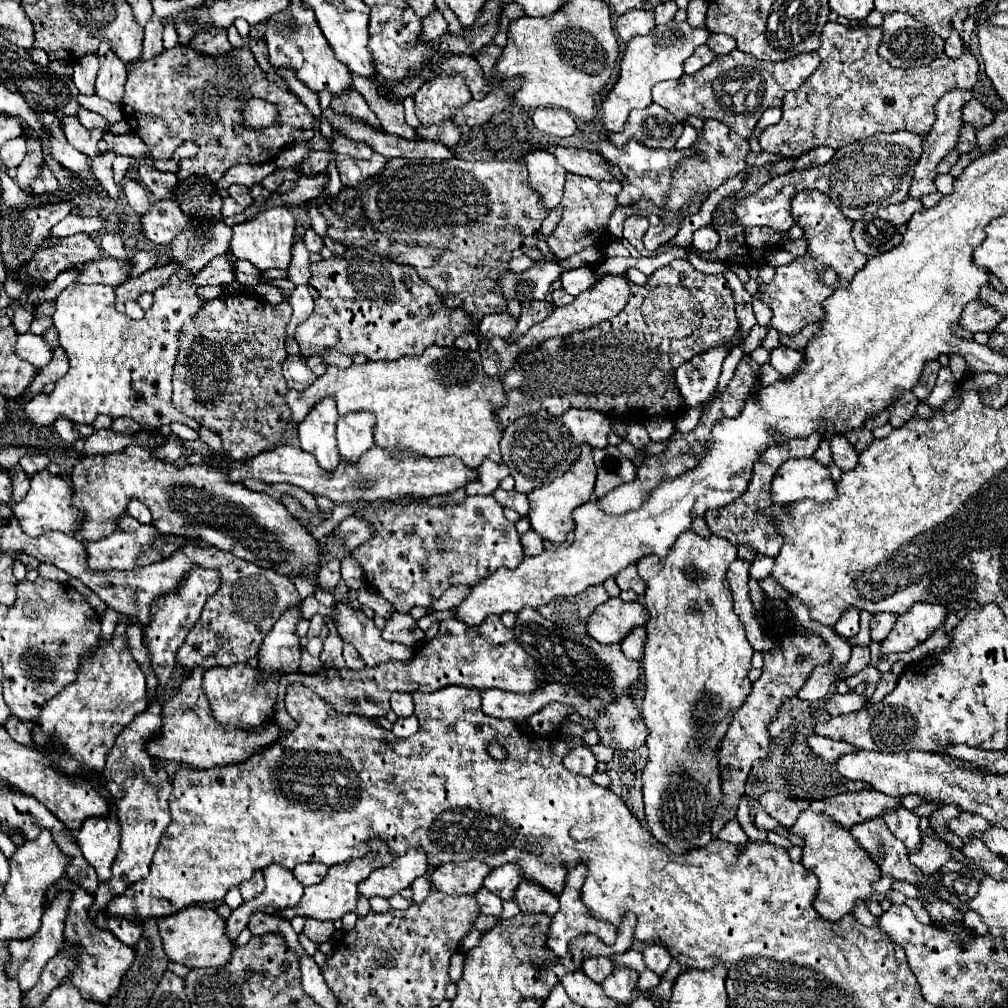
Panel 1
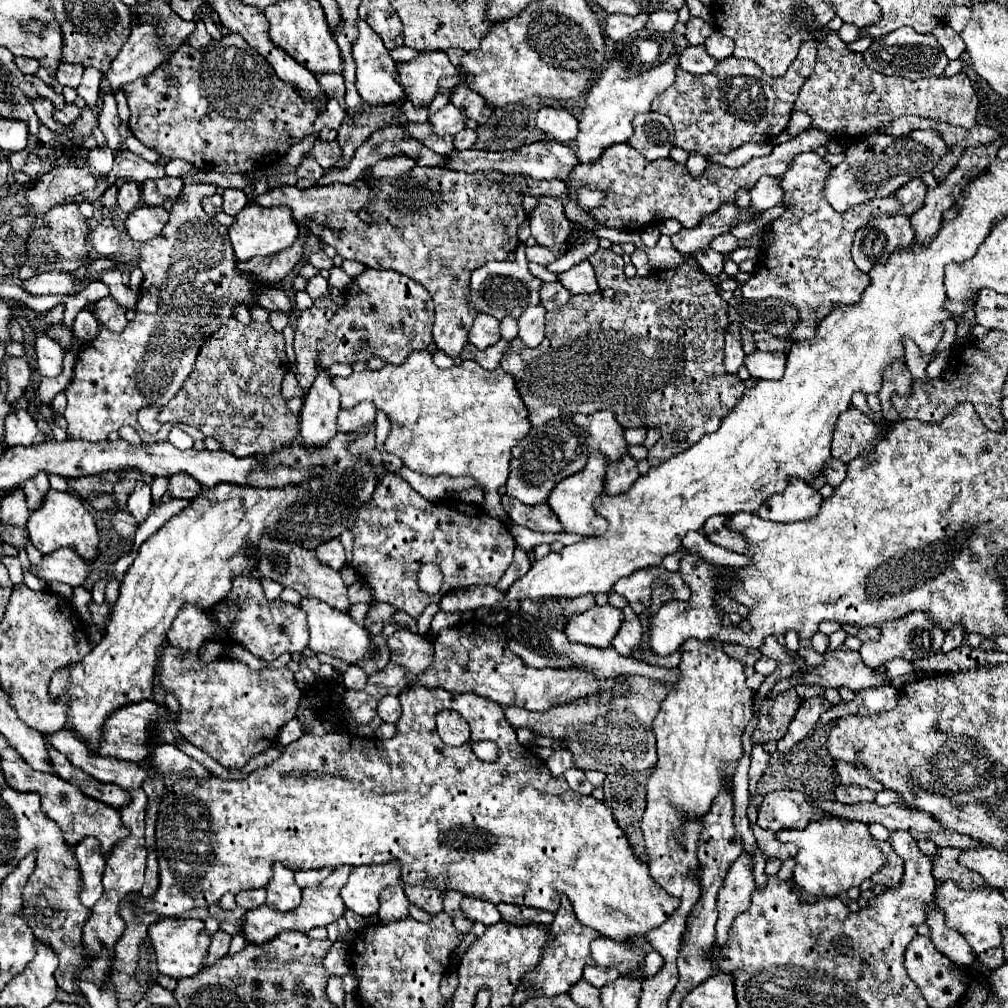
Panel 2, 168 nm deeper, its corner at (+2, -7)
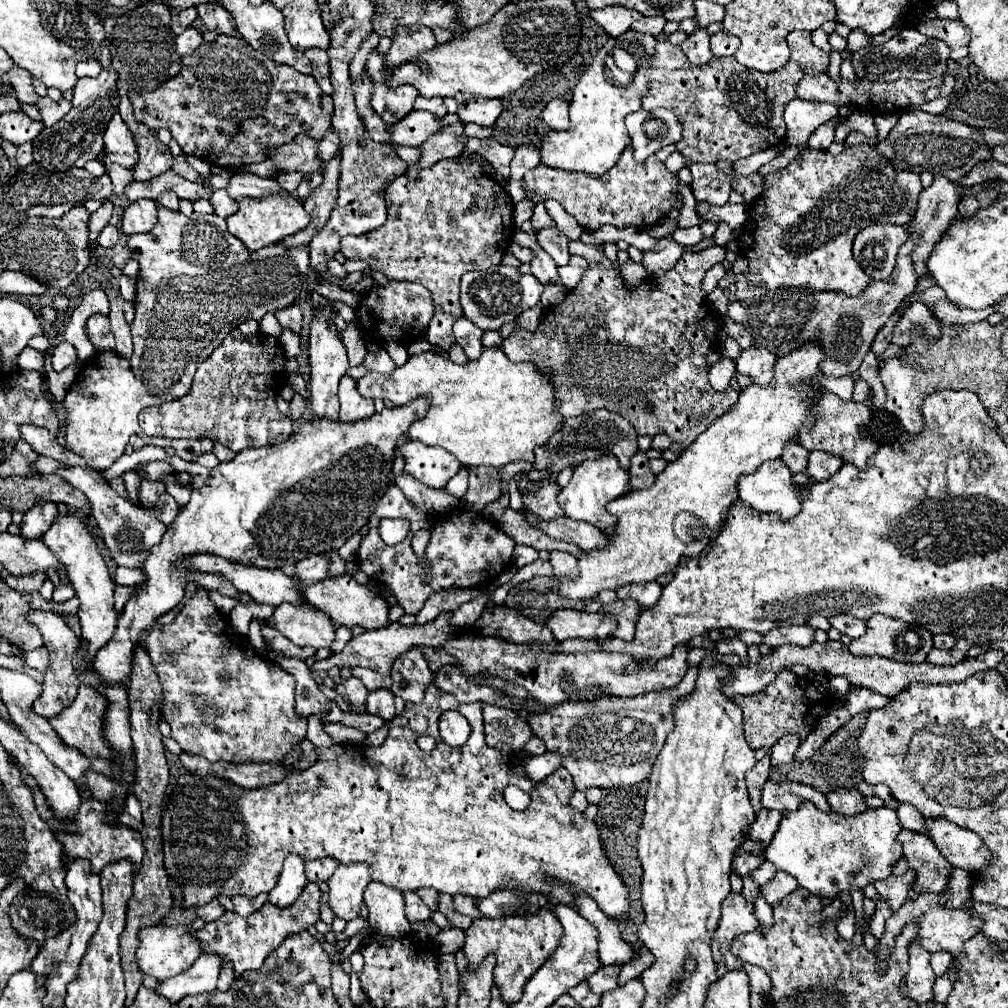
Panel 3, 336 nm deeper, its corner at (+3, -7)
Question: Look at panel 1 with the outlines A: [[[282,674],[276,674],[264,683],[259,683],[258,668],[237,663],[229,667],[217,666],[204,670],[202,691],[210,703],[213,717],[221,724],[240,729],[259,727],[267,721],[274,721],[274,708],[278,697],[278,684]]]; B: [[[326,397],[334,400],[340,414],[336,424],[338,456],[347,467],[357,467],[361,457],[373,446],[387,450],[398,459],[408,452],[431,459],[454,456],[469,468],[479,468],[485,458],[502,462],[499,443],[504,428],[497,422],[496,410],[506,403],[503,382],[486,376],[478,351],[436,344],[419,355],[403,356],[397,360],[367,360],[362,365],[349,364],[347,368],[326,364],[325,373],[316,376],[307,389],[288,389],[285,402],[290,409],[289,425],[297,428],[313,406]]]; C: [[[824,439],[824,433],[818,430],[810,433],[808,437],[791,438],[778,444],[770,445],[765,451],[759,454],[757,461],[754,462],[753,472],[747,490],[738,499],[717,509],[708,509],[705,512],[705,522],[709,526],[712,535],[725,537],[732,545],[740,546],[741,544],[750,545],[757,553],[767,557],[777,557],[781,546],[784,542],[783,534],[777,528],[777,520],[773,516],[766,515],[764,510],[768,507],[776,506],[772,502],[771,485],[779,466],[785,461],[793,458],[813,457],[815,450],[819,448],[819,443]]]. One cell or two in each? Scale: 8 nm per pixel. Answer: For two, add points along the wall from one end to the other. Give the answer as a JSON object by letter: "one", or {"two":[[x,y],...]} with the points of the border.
{"A":"one","B":{"two":[[340,416],[348,412],[367,412],[373,418],[373,439],[375,445]]},"C":"one"}

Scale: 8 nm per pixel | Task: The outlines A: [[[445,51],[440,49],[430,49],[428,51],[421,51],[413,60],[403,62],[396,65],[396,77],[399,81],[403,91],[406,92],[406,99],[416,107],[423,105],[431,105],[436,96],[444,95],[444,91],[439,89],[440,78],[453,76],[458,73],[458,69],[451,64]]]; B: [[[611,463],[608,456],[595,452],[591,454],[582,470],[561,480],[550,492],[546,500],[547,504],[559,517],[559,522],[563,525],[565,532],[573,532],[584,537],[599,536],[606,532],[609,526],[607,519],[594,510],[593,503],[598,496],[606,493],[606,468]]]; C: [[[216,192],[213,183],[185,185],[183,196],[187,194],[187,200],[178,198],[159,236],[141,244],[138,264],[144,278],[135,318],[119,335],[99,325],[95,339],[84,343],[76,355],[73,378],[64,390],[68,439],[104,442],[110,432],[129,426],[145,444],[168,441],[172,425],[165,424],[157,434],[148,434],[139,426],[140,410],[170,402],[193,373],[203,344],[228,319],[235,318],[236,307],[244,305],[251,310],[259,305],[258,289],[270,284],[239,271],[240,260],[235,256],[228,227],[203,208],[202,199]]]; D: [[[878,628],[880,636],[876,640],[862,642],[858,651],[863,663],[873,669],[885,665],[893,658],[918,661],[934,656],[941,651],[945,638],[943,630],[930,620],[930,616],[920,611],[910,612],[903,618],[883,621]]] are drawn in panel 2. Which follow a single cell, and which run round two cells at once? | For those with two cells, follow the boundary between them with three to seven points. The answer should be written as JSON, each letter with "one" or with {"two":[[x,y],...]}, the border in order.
{"A":"one","B":"one","C":"one","D":"one"}

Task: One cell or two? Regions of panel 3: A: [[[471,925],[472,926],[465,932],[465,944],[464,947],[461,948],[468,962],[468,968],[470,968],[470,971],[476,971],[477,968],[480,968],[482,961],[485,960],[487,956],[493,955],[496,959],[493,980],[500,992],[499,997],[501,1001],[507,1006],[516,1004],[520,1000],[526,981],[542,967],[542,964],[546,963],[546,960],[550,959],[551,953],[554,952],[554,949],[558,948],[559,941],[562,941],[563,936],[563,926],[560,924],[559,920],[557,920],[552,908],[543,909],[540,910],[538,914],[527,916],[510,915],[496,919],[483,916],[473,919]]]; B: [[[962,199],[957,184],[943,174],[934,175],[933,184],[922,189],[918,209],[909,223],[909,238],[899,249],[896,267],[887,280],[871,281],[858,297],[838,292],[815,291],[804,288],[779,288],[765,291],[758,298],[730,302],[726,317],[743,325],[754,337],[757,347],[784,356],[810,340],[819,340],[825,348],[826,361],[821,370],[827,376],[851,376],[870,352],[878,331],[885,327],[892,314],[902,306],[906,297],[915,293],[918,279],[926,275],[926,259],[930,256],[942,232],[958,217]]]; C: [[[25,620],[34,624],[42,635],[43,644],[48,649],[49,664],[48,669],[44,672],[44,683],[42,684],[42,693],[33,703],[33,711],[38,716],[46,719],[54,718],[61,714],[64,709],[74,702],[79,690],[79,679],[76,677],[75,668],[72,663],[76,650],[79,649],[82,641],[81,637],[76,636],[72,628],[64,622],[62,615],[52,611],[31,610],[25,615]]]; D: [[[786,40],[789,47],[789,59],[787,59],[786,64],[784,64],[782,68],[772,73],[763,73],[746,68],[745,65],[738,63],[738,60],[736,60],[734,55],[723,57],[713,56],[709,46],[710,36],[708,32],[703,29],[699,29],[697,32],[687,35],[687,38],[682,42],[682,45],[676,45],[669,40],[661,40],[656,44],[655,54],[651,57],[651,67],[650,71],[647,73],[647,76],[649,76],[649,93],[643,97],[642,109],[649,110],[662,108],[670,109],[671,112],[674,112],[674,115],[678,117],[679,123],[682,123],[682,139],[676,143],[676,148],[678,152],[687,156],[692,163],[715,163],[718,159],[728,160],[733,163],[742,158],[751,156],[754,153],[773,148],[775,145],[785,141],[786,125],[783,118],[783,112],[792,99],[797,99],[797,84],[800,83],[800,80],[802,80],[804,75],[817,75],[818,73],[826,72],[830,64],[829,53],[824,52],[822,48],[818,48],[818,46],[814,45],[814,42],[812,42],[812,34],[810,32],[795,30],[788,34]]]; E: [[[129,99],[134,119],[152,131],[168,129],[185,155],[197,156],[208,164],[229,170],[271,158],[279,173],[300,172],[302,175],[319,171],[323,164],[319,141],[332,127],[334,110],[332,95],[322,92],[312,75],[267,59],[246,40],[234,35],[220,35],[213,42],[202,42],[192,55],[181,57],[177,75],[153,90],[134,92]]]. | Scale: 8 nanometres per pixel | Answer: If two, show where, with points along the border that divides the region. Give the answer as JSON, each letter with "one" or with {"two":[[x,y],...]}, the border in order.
{"A":"one","B":{"two":[[909,226],[912,224],[918,232],[911,259],[914,273],[920,277]]},"C":"one","D":{"two":[[681,45],[681,51],[685,57],[696,65],[707,63],[713,56]]},"E":{"two":[[318,141],[311,135],[298,133],[289,141],[273,147],[267,153],[270,157]]}}

